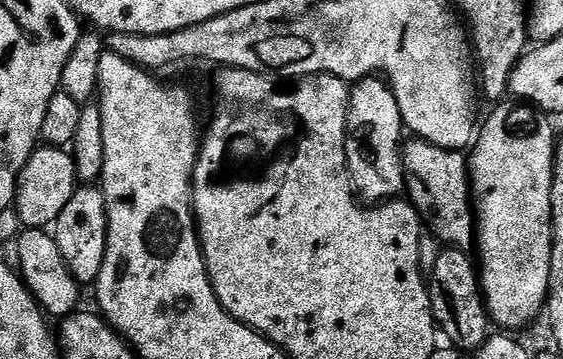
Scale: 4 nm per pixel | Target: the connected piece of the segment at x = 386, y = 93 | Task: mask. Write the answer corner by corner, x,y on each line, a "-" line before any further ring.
376,75
356,81
349,89
345,157
349,167
349,183
366,205
376,206
402,195
405,168
401,165
401,132
403,133
403,125
399,102
395,102
395,94
388,83

